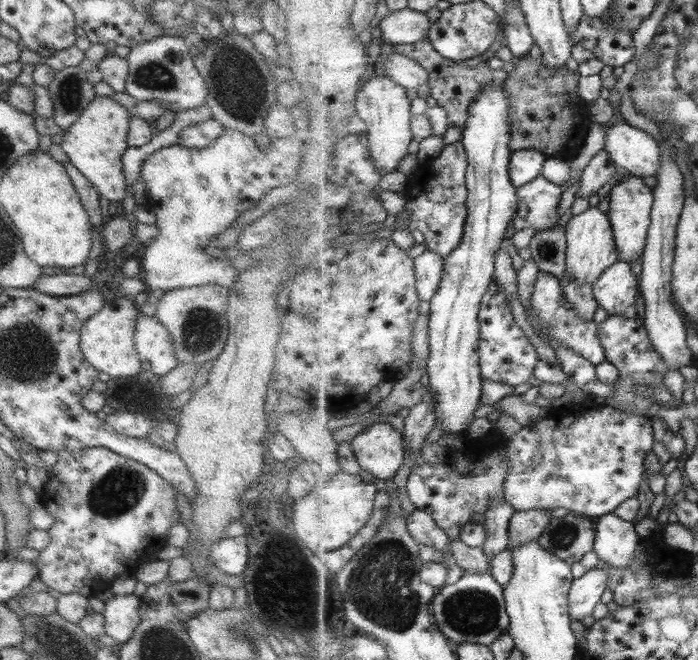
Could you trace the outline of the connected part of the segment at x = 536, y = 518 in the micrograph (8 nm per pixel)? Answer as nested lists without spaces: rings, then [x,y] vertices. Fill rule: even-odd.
[[[551,510],[517,511],[511,520],[509,550],[514,550],[516,545],[539,539],[544,530],[551,526],[552,520]]]

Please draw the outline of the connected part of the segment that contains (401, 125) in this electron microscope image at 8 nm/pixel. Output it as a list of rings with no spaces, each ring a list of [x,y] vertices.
[[[376,70],[358,96],[358,126],[364,128],[371,140],[371,152],[378,171],[384,176],[400,171],[401,162],[410,154],[410,146],[416,138],[413,131],[412,100],[408,98],[408,88]]]

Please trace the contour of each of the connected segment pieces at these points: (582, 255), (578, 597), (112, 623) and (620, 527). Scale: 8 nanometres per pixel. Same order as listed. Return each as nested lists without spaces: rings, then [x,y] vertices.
[[[600,205],[590,206],[586,211],[572,218],[567,224],[567,238],[569,241],[567,274],[574,277],[579,282],[579,286],[594,286],[604,271],[621,262],[610,212],[606,213]]]
[[[595,567],[588,571],[586,576],[576,580],[570,595],[572,618],[579,621],[584,620],[586,616],[593,616],[608,588],[610,588],[610,572],[606,568]]]
[[[135,592],[115,595],[105,602],[103,615],[106,640],[114,643],[126,642],[140,623],[141,597]]]
[[[618,513],[601,516],[597,520],[595,552],[610,565],[624,569],[630,567],[641,543],[636,523],[622,518]]]

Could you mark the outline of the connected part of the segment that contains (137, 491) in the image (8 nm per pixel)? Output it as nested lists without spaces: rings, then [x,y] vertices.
[[[104,447],[62,450],[58,453],[58,461],[48,472],[48,482],[41,492],[41,504],[56,521],[47,530],[50,544],[40,551],[34,563],[42,582],[61,594],[74,592],[91,597],[107,580],[133,575],[141,561],[167,544],[168,529],[183,523],[176,508],[177,489],[146,464],[113,450]]]

